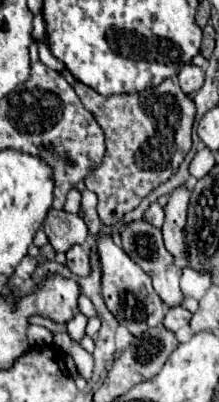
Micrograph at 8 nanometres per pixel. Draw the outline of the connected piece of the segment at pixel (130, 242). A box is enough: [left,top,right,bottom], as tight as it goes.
[120,219,184,307]

